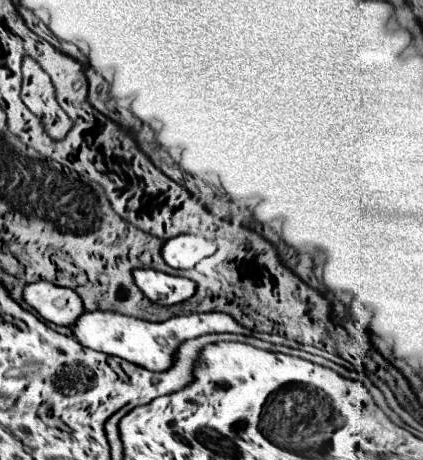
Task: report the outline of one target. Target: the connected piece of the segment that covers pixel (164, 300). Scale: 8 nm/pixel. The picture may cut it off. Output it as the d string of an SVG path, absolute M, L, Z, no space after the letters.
M137 268L133 272L133 278L135 278L135 284L139 286L139 290L149 300L163 304L163 306L179 304L195 294L195 282L191 282L189 278L169 276L159 270Z

